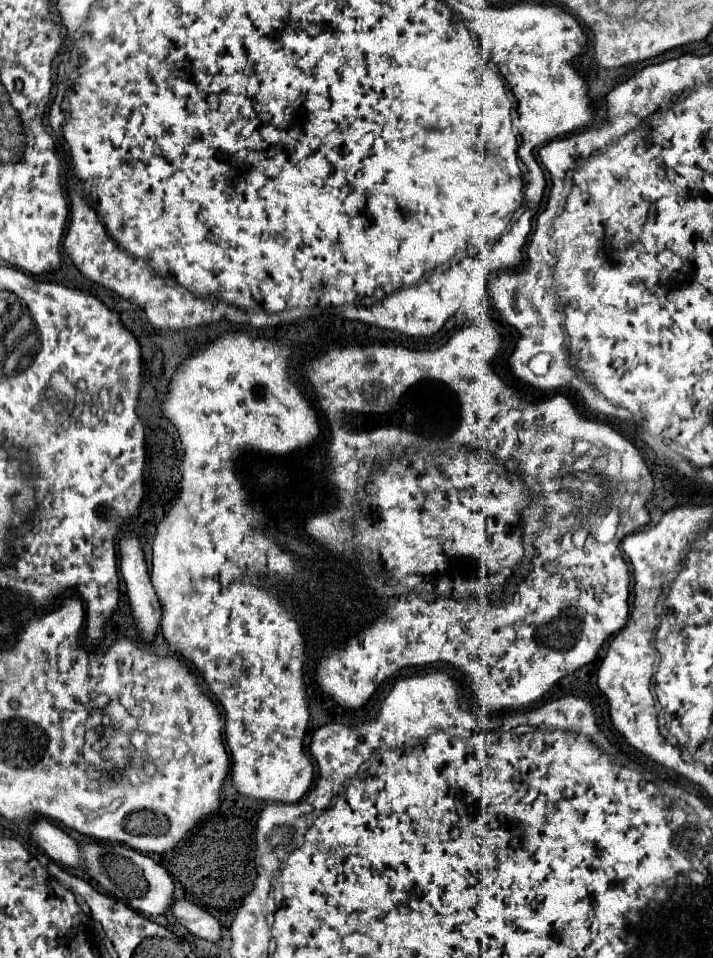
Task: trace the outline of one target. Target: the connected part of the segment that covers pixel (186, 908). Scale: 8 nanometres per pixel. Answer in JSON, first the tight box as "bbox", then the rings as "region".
{"bbox":[171,899,221,941],"region":[[[177,899],[171,905],[171,913],[175,919],[187,927],[193,935],[207,939],[207,941],[219,941],[221,939],[221,925],[219,921],[203,911],[199,905],[187,901],[187,899]]]}

